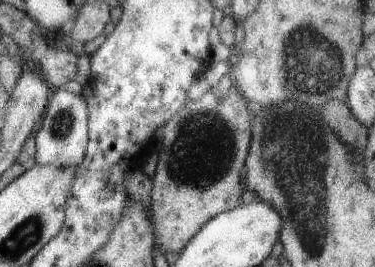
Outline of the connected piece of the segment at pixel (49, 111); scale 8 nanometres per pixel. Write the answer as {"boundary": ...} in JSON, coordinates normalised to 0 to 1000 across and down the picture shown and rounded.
{"boundary":[[[144,333],[104,453],[96,517],[93,607],[107,622],[200,629],[221,607],[235,536],[235,412],[216,356],[179,337]]]}

